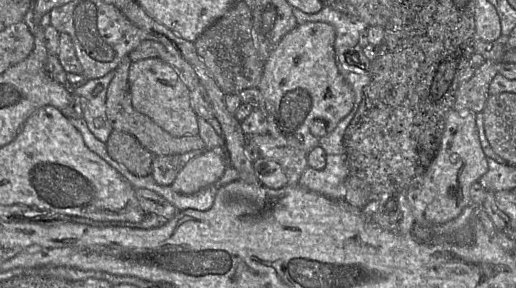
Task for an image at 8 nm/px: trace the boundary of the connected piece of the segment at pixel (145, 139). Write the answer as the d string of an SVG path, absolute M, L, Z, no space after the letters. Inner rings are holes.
M127 56L115 69L114 77L107 87L106 115L113 130L134 136L140 144L156 156L184 154L194 150L205 150L205 143L199 135L175 137L158 126L148 116L134 109L128 82L129 68L132 61Z

